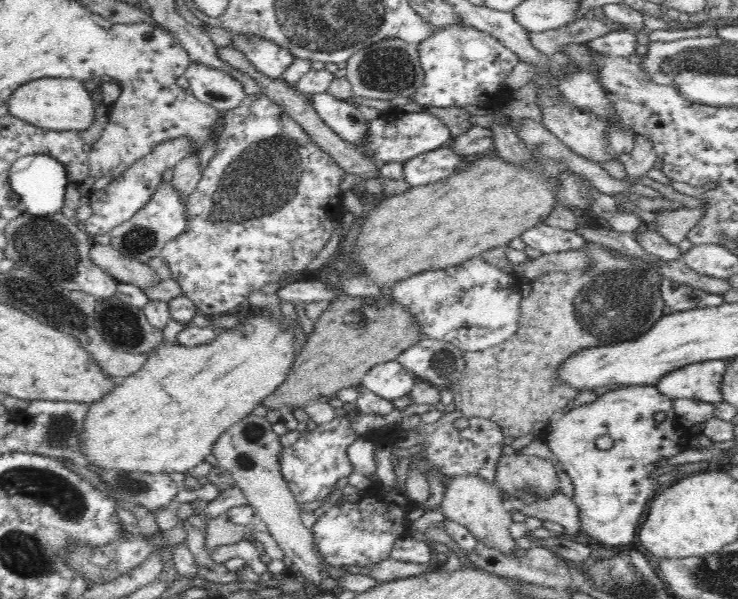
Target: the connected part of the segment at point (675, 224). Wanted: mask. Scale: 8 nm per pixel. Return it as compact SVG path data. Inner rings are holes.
M682 208L682 210L660 210L653 212L657 219L652 223L652 229L663 242L678 246L687 238L690 230L704 218L705 210L698 208Z

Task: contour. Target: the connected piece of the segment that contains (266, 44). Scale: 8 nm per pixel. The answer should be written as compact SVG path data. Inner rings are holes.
M232 34L228 47L242 51L256 70L273 79L280 78L295 58L287 48L253 34Z

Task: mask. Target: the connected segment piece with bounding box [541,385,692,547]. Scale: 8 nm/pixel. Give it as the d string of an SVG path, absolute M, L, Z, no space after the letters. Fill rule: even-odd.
M630 385L628 387L610 390L601 396L598 396L598 398L591 403L570 409L566 413L563 413L562 411L558 416L549 420L541 436L544 438L546 443L548 443L550 450L552 450L554 460L563 467L563 470L566 474L568 474L568 476L570 476L571 481L573 482L575 489L572 499L576 503L576 506L578 506L581 531L583 534L587 534L589 541L607 544L613 547L622 545L626 546L626 544L630 544L630 542L636 538L637 531L642 523L642 519L649 506L650 500L652 500L652 498L656 496L656 493L663 488L663 486L656 484L655 478L650 476L650 474L652 474L652 470L656 470L658 462L673 458L676 454L680 454L680 452L683 452L685 449L690 447L689 443L692 432L676 421L676 418L677 414L673 407L673 400L660 393L658 388L656 388L656 385ZM604 434L608 434L608 436L613 438L614 444L610 450L600 450L600 448L597 448L596 446L596 439L600 438L600 436L604 436Z

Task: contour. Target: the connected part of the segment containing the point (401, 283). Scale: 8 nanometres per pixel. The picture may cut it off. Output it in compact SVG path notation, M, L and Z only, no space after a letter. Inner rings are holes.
M474 257L459 265L421 272L399 280L391 286L394 300L403 305L420 327L421 338L428 337L451 342L463 351L486 350L508 340L520 326L520 285L518 279L488 264L482 257Z

